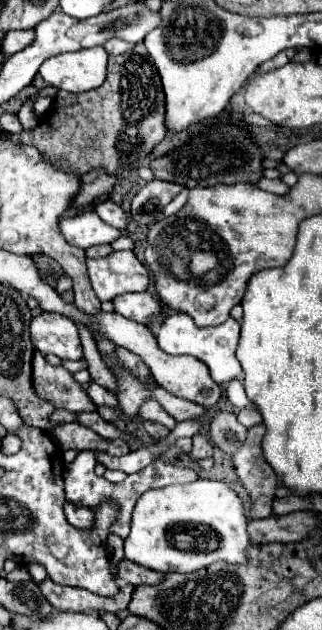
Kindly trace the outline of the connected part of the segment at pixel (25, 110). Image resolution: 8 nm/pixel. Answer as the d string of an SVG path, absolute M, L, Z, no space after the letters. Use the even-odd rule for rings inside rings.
M36 97L28 99L28 101L22 105L20 113L18 113L18 119L20 119L20 123L22 123L24 129L34 129L34 127L38 125L38 119L34 117L34 111L32 111L32 103L34 103L34 99L36 99Z

